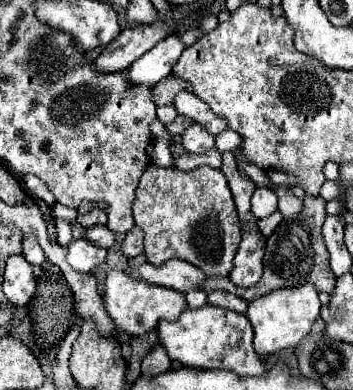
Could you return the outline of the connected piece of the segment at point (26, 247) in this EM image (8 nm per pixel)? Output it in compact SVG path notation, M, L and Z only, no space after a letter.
M29 232L29 234L25 234L25 238L23 238L23 256L25 256L25 260L29 262L29 264L33 264L33 266L41 266L47 258L45 258L45 252L43 252L43 248L37 244L37 236L33 234L33 232Z

